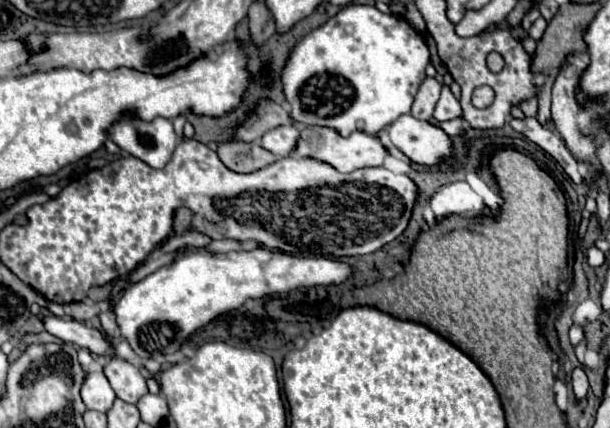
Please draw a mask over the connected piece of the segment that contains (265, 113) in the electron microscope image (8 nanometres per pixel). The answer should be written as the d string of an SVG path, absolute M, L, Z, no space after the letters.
M261 101L257 105L257 111L237 129L235 137L239 141L257 141L269 129L275 129L279 125L289 125L289 123L293 123L293 119L283 107L271 101Z

